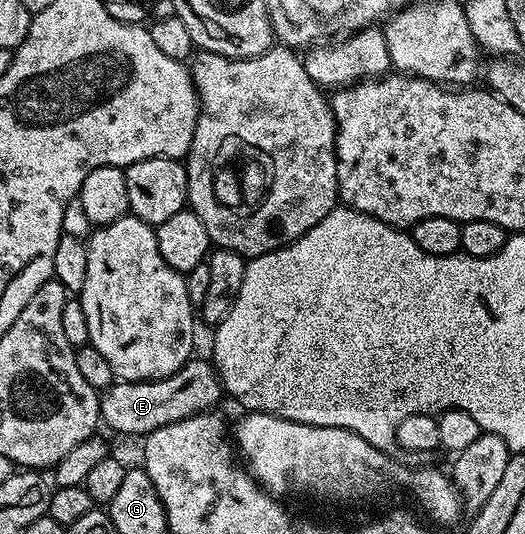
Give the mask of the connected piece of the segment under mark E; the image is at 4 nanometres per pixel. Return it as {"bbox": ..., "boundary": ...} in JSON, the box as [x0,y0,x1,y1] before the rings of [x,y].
{"bbox":[99,357,224,436],"boundary":[[[192,357],[173,376],[152,382],[124,382],[116,380],[102,391],[99,399],[99,416],[104,427],[119,434],[146,436],[165,428],[177,420],[205,414],[216,409],[219,397],[224,397],[223,384],[214,365],[206,357]]]}

